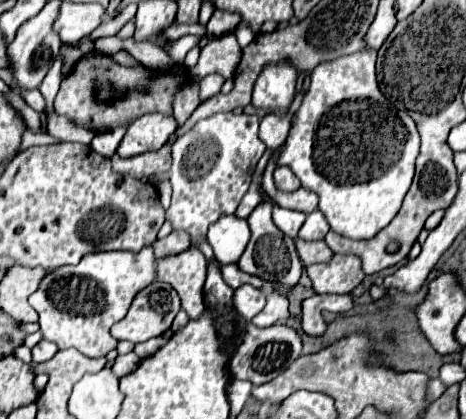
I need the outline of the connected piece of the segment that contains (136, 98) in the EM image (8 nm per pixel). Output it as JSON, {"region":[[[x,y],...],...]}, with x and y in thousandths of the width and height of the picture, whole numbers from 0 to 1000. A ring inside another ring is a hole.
{"region":[[[197,122],[167,146],[167,160],[159,165],[159,174],[150,174],[146,184],[133,189],[129,217],[116,236],[116,265],[129,270],[129,274],[142,274],[146,284],[155,284],[167,298],[180,298],[189,308],[202,308],[206,317],[219,317],[219,313],[245,308],[249,298],[283,294],[288,284],[296,284],[309,270],[339,265],[339,270],[369,274],[373,222],[399,193],[403,193],[403,174],[391,179],[391,174],[378,174],[378,169],[361,169],[361,174],[348,174],[348,179],[335,179],[335,184],[322,189],[322,184],[313,184],[309,165],[262,160],[262,155],[245,150],[236,136],[215,131],[210,122]],[[219,193],[232,193],[232,198],[240,198],[258,212],[270,212],[270,222],[245,246],[206,246],[202,198],[219,198]],[[296,208],[300,208],[300,217],[288,217]]]}

